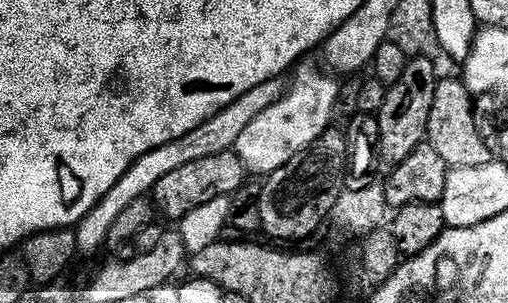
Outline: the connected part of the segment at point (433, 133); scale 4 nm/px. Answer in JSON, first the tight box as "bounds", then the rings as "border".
{"bounds":[428,76,492,169],"border":[[[443,76],[436,87],[436,99],[432,99],[432,115],[428,115],[428,144],[436,147],[450,169],[484,167],[492,159],[492,153],[478,130],[478,117],[474,114],[475,98],[466,89],[466,82],[454,77]]]}

